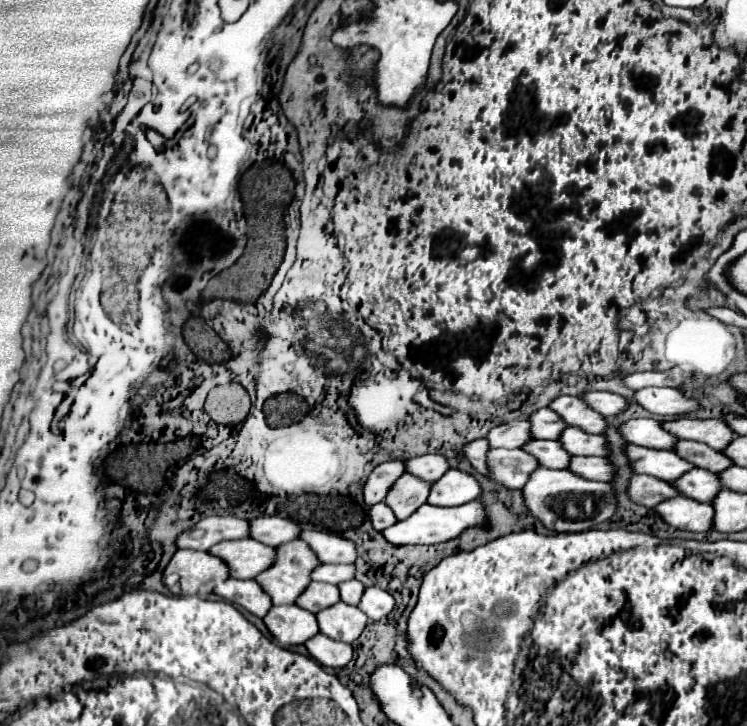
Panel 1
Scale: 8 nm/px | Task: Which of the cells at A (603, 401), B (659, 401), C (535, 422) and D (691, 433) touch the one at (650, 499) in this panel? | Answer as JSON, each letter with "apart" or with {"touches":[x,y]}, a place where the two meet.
{"A":"apart","B":"apart","C":"apart","D":"apart"}

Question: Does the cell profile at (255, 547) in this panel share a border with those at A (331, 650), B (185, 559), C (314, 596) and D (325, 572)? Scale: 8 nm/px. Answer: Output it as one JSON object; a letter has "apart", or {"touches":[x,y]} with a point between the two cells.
{"A":"apart","B":{"touches":[221,560]},"C":"apart","D":"apart"}

